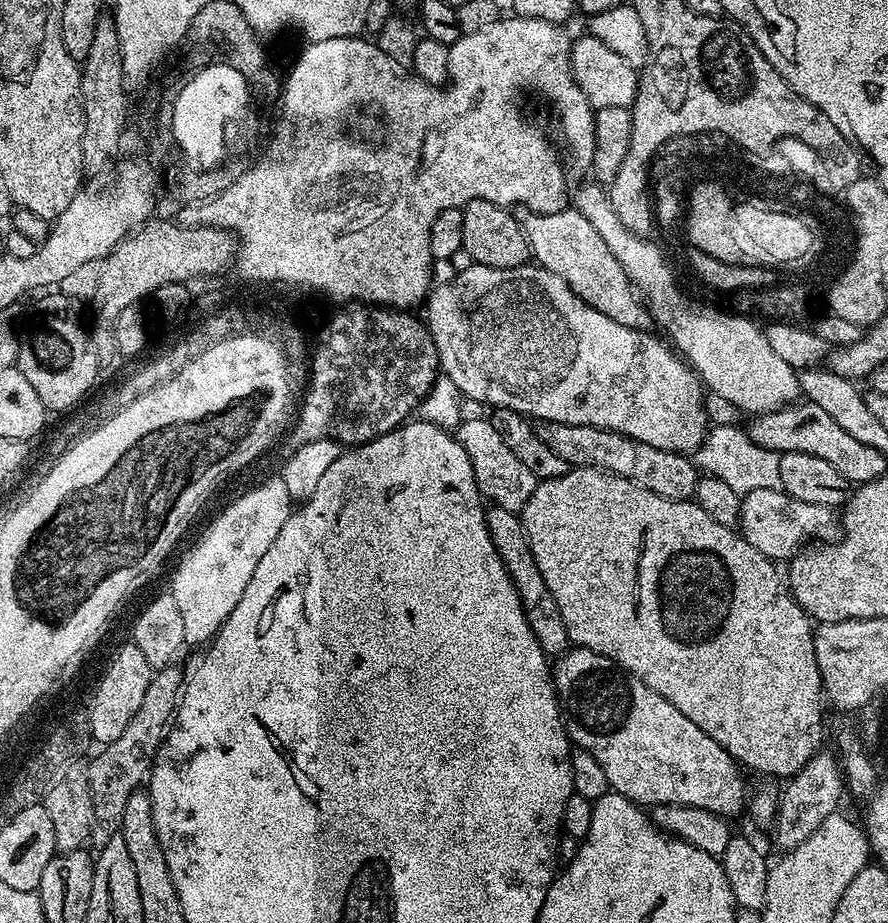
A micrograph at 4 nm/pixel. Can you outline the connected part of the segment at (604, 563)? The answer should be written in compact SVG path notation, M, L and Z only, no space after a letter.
M572 466L572 467L569 467L569 469L568 469L568 472L567 472L567 473L566 473L566 474L562 474L562 475L561 475L561 476L559 476L559 477L558 477L558 478L550 478L550 479L549 479L549 480L542 480L542 481L539 481L539 483L537 483L537 485L536 485L536 489L535 489L535 490L534 490L534 494L530 494L530 498L529 498L529 499L528 499L528 501L527 501L527 502L526 502L526 506L525 506L525 507L524 507L524 511L523 511L523 513L522 513L522 519L523 519L523 521L524 521L524 529L525 529L525 530L526 530L526 538L527 538L527 539L528 539L528 541L529 541L529 542L530 542L530 550L531 550L531 551L532 551L532 553L533 553L533 554L534 554L534 562L538 562L538 570L542 570L542 579L543 579L543 580L544 580L544 581L545 581L545 582L546 582L546 590L547 590L547 591L548 591L548 594L549 594L549 596L552 596L552 597L553 597L553 598L554 598L554 602L558 602L558 614L562 614L562 622L566 622L566 634L567 634L567 635L568 635L568 638L569 638L569 641L571 641L571 643L572 643L572 644L573 644L573 645L575 645L575 647L578 647L578 648L589 648L589 649L590 649L590 650L594 650L594 651L595 651L595 652L597 652L597 653L598 653L598 654L602 654L602 655L603 655L603 656L605 656L605 657L606 657L606 658L610 658L610 659L611 659L611 660L613 660L613 662L614 662L614 663L616 663L616 665L618 665L618 666L619 666L619 668L622 668L622 669L624 669L624 671L626 671L626 672L628 672L628 673L630 673L630 675L631 675L631 676L636 676L636 677L638 677L638 678L639 678L639 680L640 680L640 681L642 681L642 683L644 683L644 684L645 684L645 685L646 685L646 686L650 686L650 690L654 690L654 694L662 694L662 698L666 698L666 702L670 702L670 706L674 706L674 710L682 710L682 714L686 714L686 718L690 718L690 722L694 722L694 726L698 726L698 730L702 730L702 734L710 734L710 738L714 738L714 742L718 742L718 746L722 746L722 750L726 750L726 751L727 751L727 752L729 752L729 753L730 753L730 754L731 754L731 756L732 756L732 758L733 758L733 760L735 760L735 761L737 761L737 762L739 762L739 763L740 763L740 764L741 764L741 765L744 765L744 764L746 764L746 765L747 765L747 766L748 766L748 767L750 767L750 768L754 768L754 769L755 769L755 770L756 770L756 771L758 771L758 772L765 772L765 774L766 774L766 775L768 775L768 776L784 776L784 777L783 777L783 778L791 778L791 777L793 777L793 776L796 776L796 775L797 775L797 774L798 774L798 772L799 772L799 771L800 771L800 770L802 770L802 768L803 768L803 767L804 767L804 766L806 766L806 764L807 764L807 763L808 763L808 762L809 762L809 761L810 761L810 759L811 759L811 758L812 758L812 756L813 756L813 755L815 755L815 754L816 754L816 753L817 753L817 752L819 752L819 751L821 751L821 748L822 748L822 744L820 744L820 739L822 739L822 738L823 738L823 736L824 736L824 724L823 724L823 720L824 720L824 716L823 716L823 714L822 714L822 713L820 713L820 700L821 700L821 704L822 704L822 697L823 697L823 696L824 696L824 686L823 686L823 684L821 684L821 682L820 682L820 671L819 671L819 670L818 670L818 658L817 658L817 657L816 657L816 655L815 655L815 654L814 654L814 624L813 624L813 621L812 621L812 620L811 620L811 619L810 619L810 617L809 617L809 615L808 615L808 613L807 613L807 612L805 612L805 610L804 610L804 605L803 605L803 603L801 603L801 601L798 601L798 600L796 600L796 599L795 599L795 598L794 598L794 597L792 597L792 593L791 593L791 591L790 591L790 589L789 589L789 587L788 587L788 585L787 585L787 583L785 583L785 581L784 581L784 580L783 580L783 579L782 579L782 572L781 572L781 569L780 569L780 572L779 572L779 570L778 570L778 569L776 569L776 568L779 568L779 567L777 567L777 565L776 565L776 564L775 564L775 563L773 563L773 561L771 561L771 560L768 560L768 559L767 559L767 558L765 558L765 557L764 557L764 556L763 556L763 554L761 554L761 553L760 553L760 552L759 552L759 551L758 551L758 550L754 550L754 546L750 546L750 542L746 542L746 541L745 541L745 540L744 540L744 537L743 537L743 536L741 536L741 535L739 535L739 534L737 534L737 533L736 533L736 532L735 532L735 531L733 531L733 529L731 529L731 528L724 528L724 527L722 527L722 526L721 526L721 525L720 525L720 524L719 524L719 523L718 523L718 522L714 522L714 518L710 518L710 514L706 514L706 510L702 510L702 506L701 506L701 505L700 505L700 504L697 504L697 503L695 503L695 502L693 502L693 501L692 501L692 500L671 500L671 499L670 499L670 498L662 498L662 497L661 497L661 496L659 496L659 495L658 495L658 494L654 494L654 493L653 493L653 492L651 492L651 491L650 491L650 490L646 490L646 489L645 489L645 488L643 488L643 487L642 487L642 486L638 486L638 485L637 485L637 484L635 484L635 483L634 483L634 482L630 482L630 481L629 481L629 480L627 480L627 479L626 479L626 478L622 478L622 477L621 477L621 476L616 476L616 475L614 475L614 474L613 474L613 473L612 473L612 472L604 472L604 471L603 471L603 470L602 470L602 469L601 469L601 468L594 468L594 467L591 467L591 466L589 466L589 467L587 467L587 468L577 468L577 467L575 467L575 466Z

